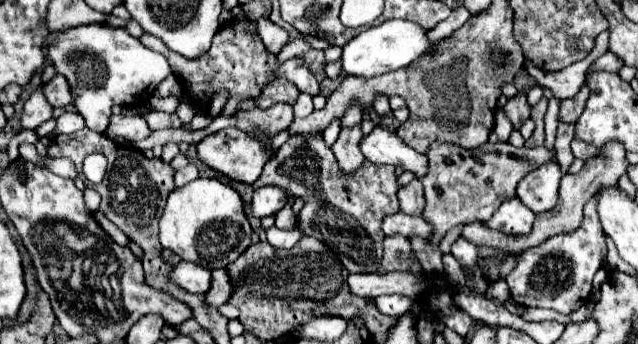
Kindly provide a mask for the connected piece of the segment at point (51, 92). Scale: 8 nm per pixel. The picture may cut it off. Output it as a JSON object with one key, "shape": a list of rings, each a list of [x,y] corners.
{"shape":[[[56,75],[52,81],[46,83],[44,95],[46,95],[46,99],[50,101],[52,107],[68,107],[68,105],[72,105],[70,85],[68,85],[66,77],[62,77],[62,75]]]}

